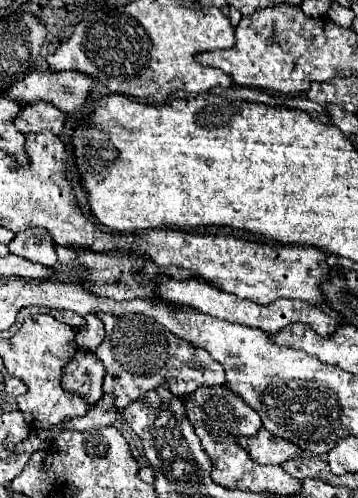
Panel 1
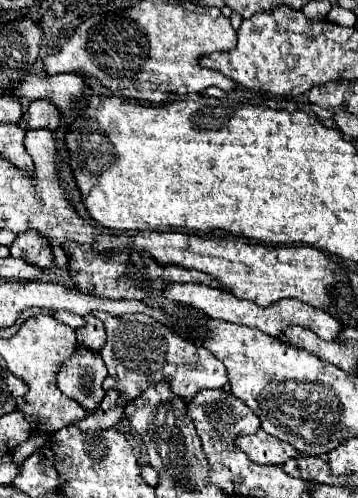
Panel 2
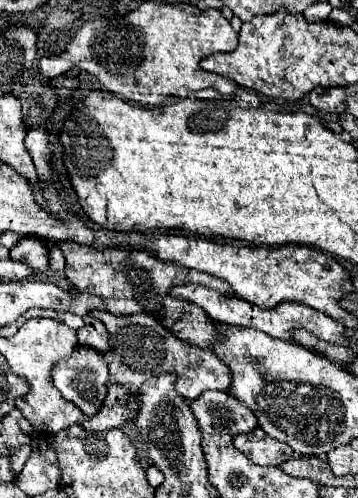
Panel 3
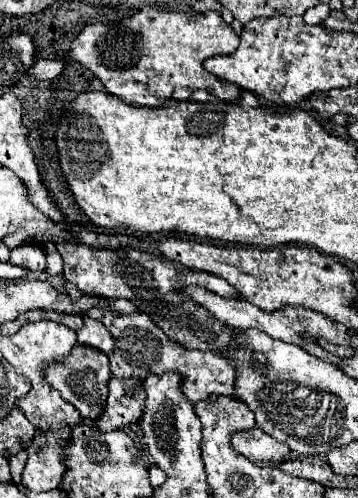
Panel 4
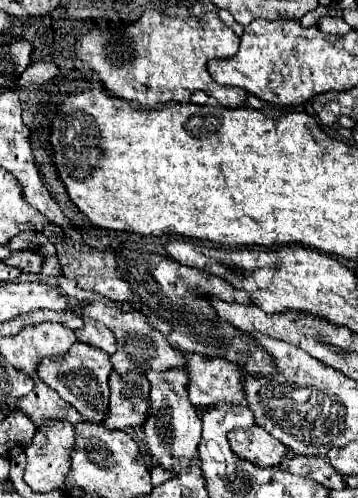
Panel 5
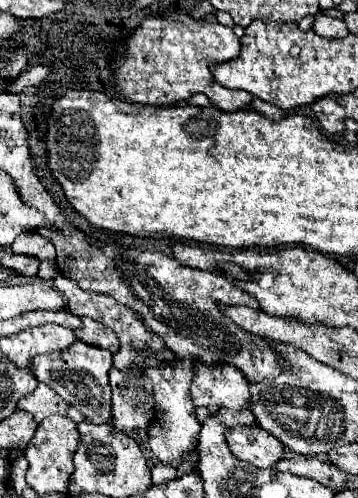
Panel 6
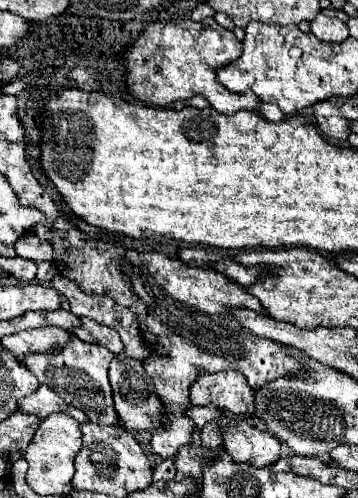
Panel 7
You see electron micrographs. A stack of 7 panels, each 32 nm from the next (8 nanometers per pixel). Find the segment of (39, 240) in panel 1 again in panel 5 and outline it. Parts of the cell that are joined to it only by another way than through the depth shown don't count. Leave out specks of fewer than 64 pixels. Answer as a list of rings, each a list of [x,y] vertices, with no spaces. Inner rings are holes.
[[[32,250],[12,252],[12,254],[10,254],[8,258],[4,258],[2,262],[8,264],[8,266],[14,266],[14,268],[26,272],[26,274],[36,274],[36,272],[40,272],[40,268],[42,268],[42,258],[40,258],[36,252],[32,252]]]

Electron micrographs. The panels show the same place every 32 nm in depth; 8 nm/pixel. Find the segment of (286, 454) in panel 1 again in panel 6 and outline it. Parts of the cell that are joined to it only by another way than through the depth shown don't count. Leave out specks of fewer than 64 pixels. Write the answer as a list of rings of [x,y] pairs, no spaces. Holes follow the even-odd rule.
[[[256,424],[234,426],[224,436],[230,452],[238,460],[250,462],[256,468],[272,468],[282,458],[280,440]]]

